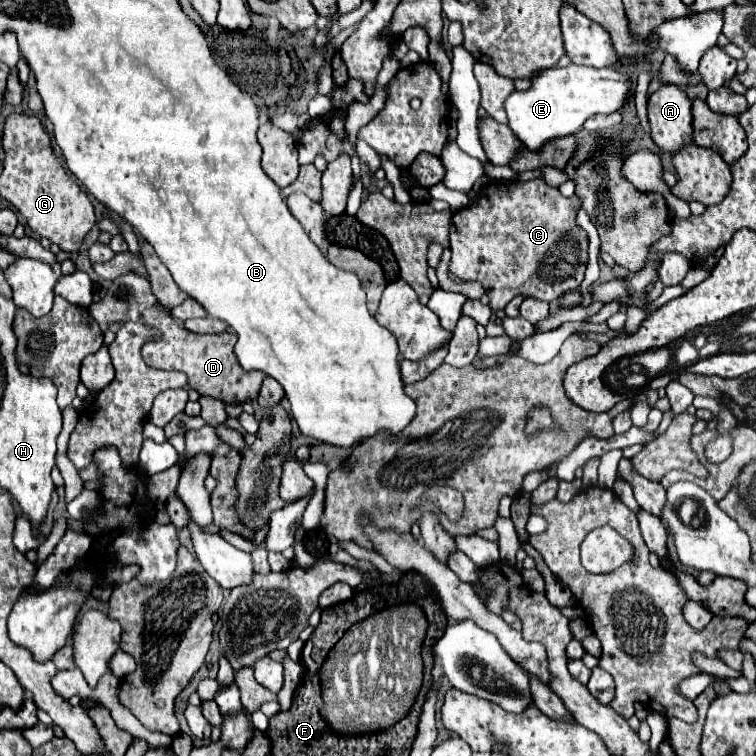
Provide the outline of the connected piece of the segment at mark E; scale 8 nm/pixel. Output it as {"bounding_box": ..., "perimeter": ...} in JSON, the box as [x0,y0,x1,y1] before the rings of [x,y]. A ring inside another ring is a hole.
{"bounding_box":[507,64,633,150],"perimeter":[[[569,64],[565,68],[547,68],[539,76],[531,78],[531,88],[527,92],[513,92],[507,102],[507,118],[513,134],[529,148],[539,150],[547,140],[557,136],[575,134],[587,118],[595,114],[613,114],[619,112],[633,92],[633,80],[613,68],[591,68]]]}

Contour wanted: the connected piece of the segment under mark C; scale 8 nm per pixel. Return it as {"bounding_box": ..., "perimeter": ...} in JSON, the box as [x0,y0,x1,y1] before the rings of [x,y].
{"bounding_box":[449,180,587,312],"perimeter":[[[529,180],[529,182],[489,182],[489,186],[477,196],[475,202],[471,202],[467,208],[459,210],[453,218],[451,218],[451,262],[449,262],[449,272],[461,280],[475,280],[475,282],[481,282],[481,286],[485,288],[487,296],[491,298],[491,310],[497,312],[497,310],[503,310],[505,304],[513,298],[513,296],[531,296],[531,298],[537,298],[537,300],[545,300],[545,302],[551,302],[555,298],[559,298],[563,292],[567,290],[575,290],[579,288],[579,284],[583,282],[583,276],[585,276],[585,268],[587,268],[587,232],[579,228],[575,216],[577,216],[577,210],[581,208],[581,200],[579,196],[571,196],[571,198],[565,198],[557,188],[553,186],[547,186],[543,180]]]}

